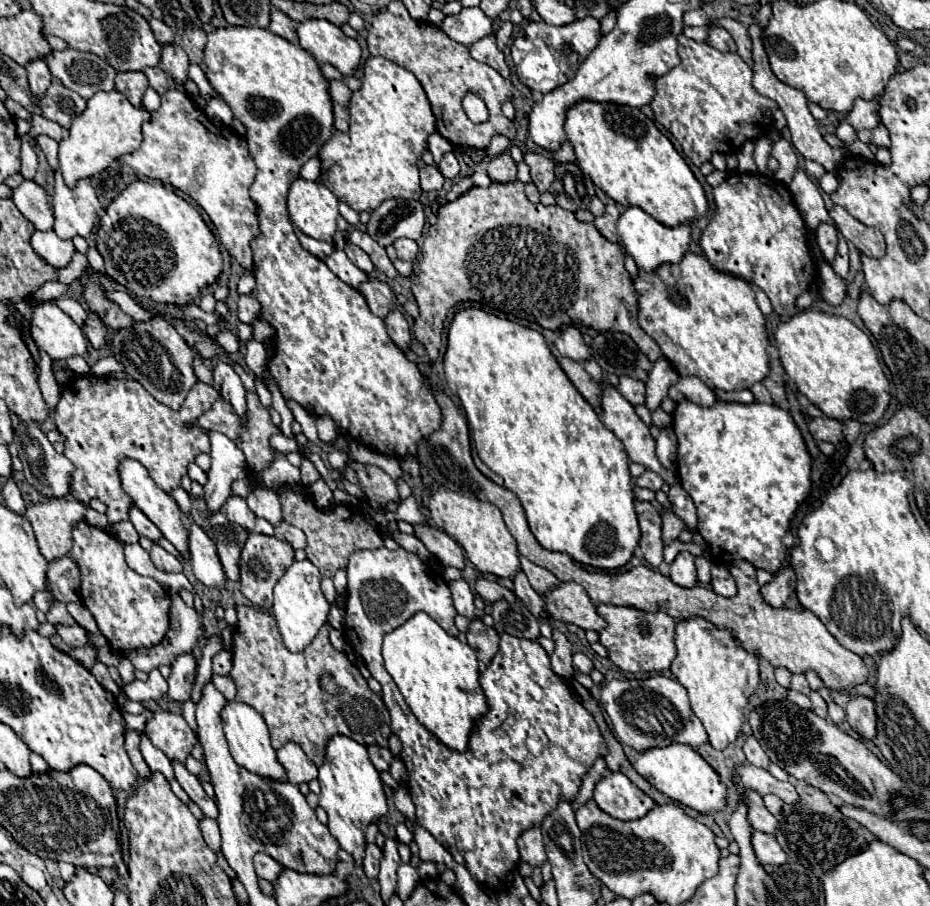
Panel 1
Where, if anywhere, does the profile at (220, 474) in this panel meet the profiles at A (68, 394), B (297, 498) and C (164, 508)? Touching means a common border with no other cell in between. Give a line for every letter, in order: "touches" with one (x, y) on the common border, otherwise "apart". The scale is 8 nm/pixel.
A: touches (209, 442)
B: apart
C: apart

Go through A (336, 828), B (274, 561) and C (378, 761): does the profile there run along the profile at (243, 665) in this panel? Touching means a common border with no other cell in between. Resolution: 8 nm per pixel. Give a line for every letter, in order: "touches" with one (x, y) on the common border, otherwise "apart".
A: touches (340, 735)
B: touches (261, 608)
C: touches (377, 745)

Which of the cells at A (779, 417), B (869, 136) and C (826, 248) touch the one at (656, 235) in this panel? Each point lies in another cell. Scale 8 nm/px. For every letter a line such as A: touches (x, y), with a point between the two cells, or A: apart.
A: apart
B: apart
C: apart

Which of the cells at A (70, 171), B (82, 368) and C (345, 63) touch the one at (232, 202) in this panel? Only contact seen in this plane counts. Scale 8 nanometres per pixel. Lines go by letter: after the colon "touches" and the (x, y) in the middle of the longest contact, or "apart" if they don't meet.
A: touches (142, 138)
B: apart
C: apart

